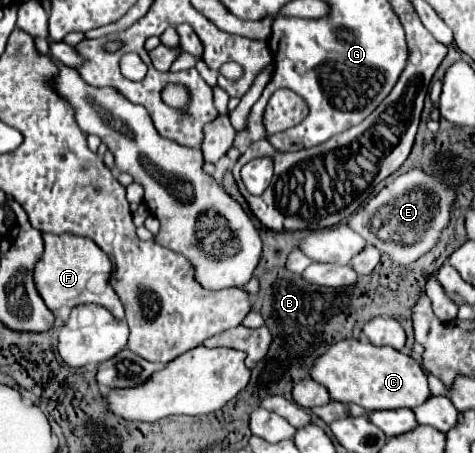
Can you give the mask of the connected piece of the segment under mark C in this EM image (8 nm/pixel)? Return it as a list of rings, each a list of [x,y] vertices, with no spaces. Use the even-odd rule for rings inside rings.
[[[343,339],[323,353],[311,367],[311,377],[325,385],[333,401],[355,403],[365,411],[377,409],[413,409],[431,397],[427,371],[411,357],[391,347],[375,347],[357,339]]]

